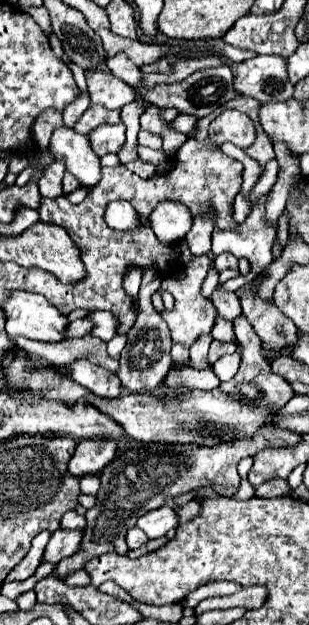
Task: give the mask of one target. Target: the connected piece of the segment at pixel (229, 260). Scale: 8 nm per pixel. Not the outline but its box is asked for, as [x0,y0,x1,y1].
[215,251,237,271]

